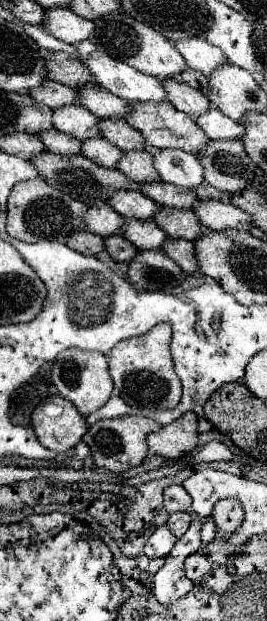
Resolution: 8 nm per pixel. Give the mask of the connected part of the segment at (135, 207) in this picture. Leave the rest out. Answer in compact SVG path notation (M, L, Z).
M116 191L112 197L114 199L110 199L110 205L128 219L150 221L160 211L160 205L140 191Z

